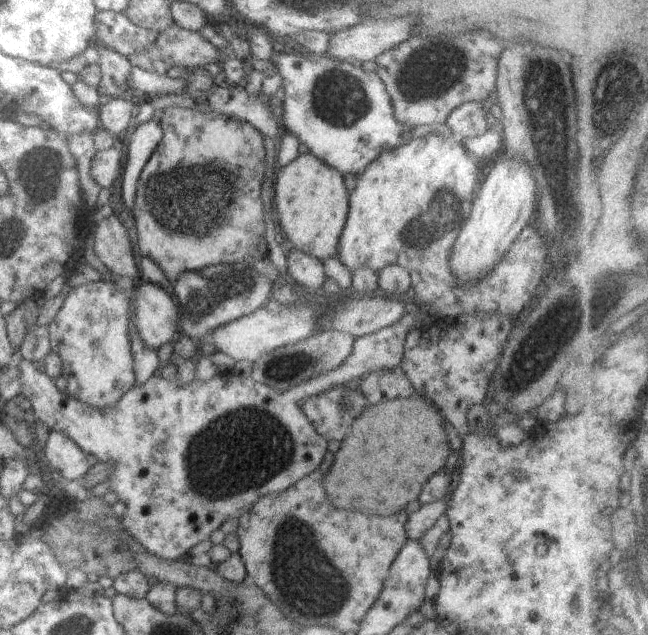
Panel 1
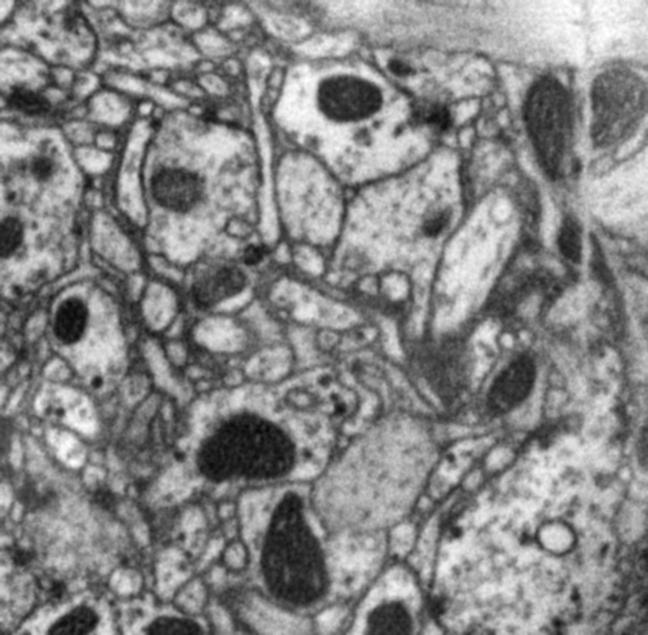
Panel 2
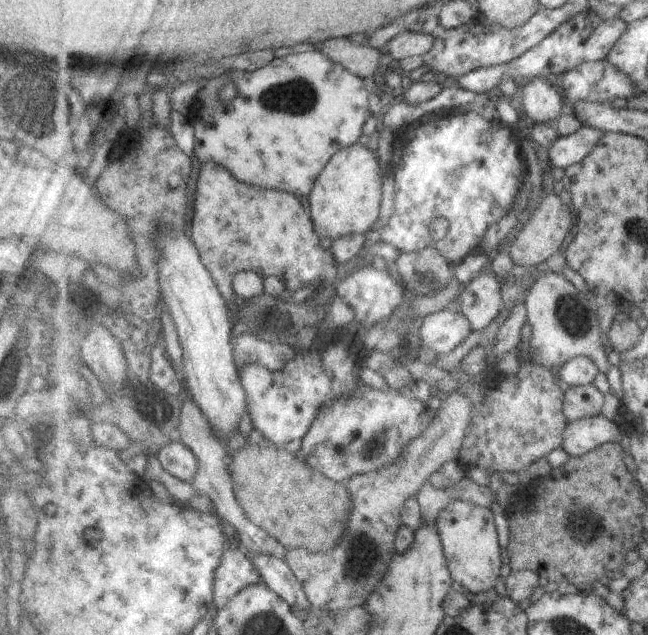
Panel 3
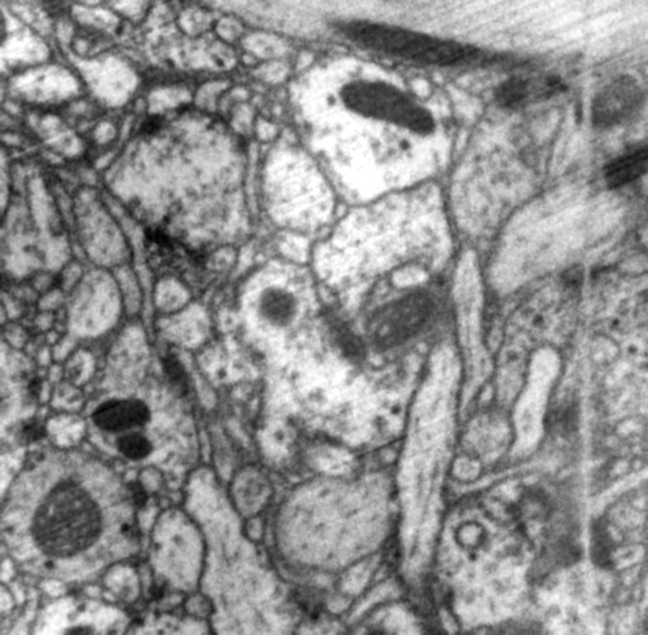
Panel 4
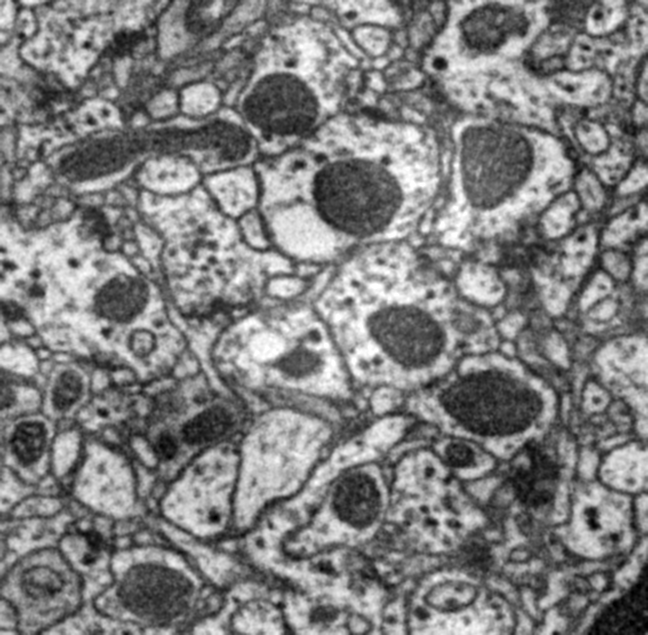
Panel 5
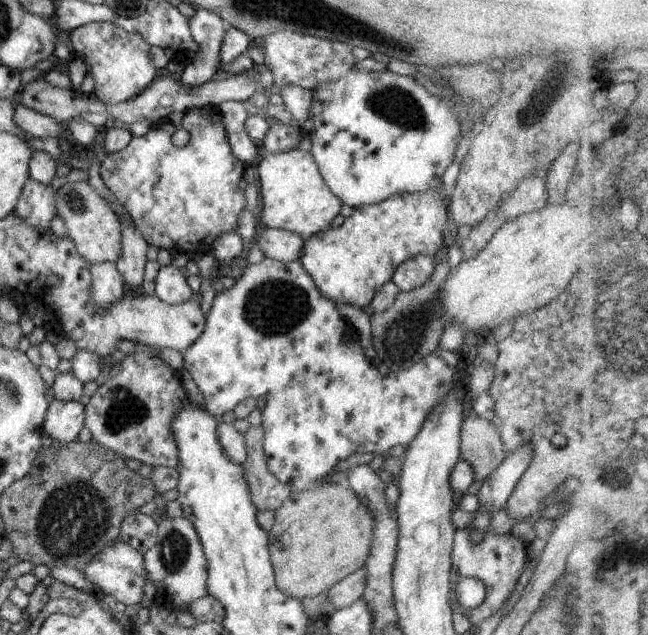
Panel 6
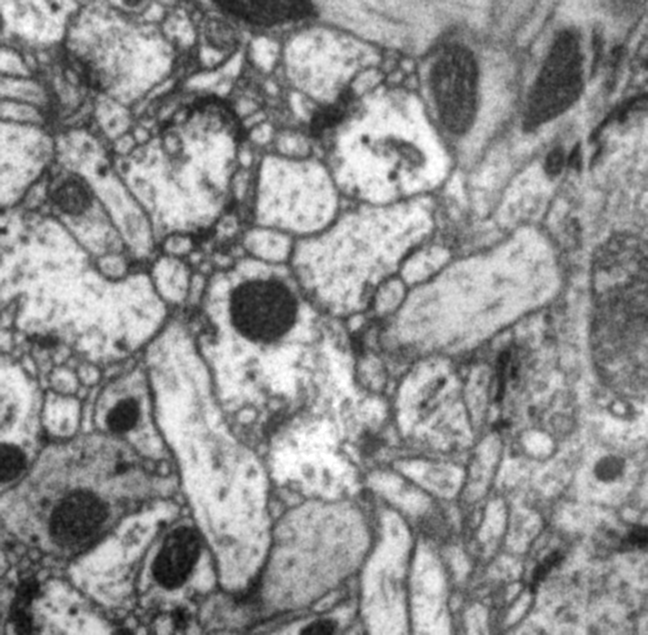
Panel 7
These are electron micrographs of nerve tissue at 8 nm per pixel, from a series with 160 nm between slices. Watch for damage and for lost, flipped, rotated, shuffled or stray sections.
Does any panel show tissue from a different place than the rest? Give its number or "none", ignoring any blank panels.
5

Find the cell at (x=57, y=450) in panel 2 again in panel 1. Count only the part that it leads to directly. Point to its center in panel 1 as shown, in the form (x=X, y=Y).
(x=67, y=459)

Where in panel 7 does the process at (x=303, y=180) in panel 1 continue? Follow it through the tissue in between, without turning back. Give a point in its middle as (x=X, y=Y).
(x=297, y=196)

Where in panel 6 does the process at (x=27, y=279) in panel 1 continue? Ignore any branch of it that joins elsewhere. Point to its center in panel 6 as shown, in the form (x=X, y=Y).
(x=36, y=206)

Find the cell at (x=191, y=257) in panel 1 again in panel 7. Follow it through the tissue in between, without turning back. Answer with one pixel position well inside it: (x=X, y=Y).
(x=183, y=195)

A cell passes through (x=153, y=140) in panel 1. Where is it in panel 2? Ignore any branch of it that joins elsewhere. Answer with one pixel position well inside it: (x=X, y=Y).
(x=128, y=197)

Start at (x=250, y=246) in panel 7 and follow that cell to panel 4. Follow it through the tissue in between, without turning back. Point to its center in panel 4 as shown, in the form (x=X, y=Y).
(x=295, y=247)

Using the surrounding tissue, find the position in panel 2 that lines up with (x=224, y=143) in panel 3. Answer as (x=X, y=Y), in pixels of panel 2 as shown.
(x=423, y=143)

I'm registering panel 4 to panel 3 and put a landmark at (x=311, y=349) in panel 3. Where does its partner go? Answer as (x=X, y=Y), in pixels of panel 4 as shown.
(x=336, y=349)

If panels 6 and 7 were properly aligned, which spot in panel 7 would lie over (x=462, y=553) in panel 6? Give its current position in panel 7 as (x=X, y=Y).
(x=462, y=553)

